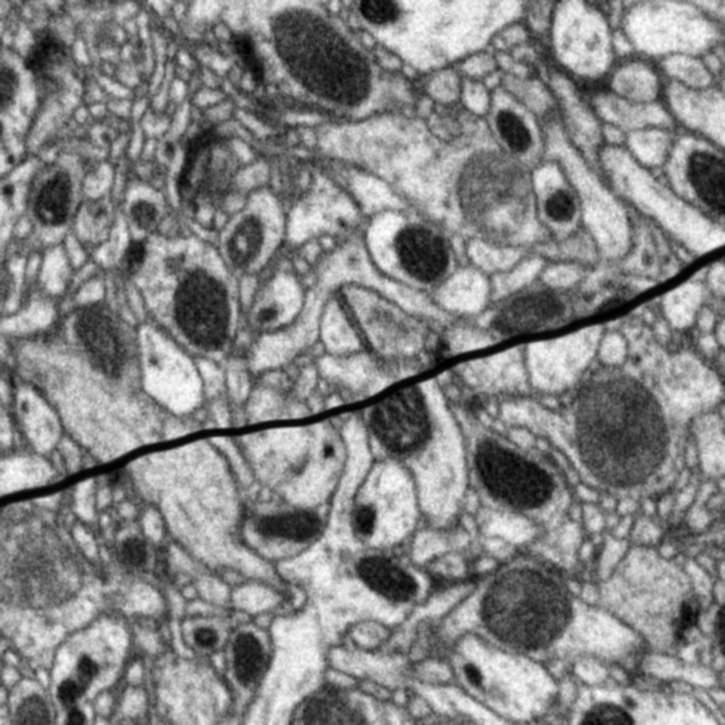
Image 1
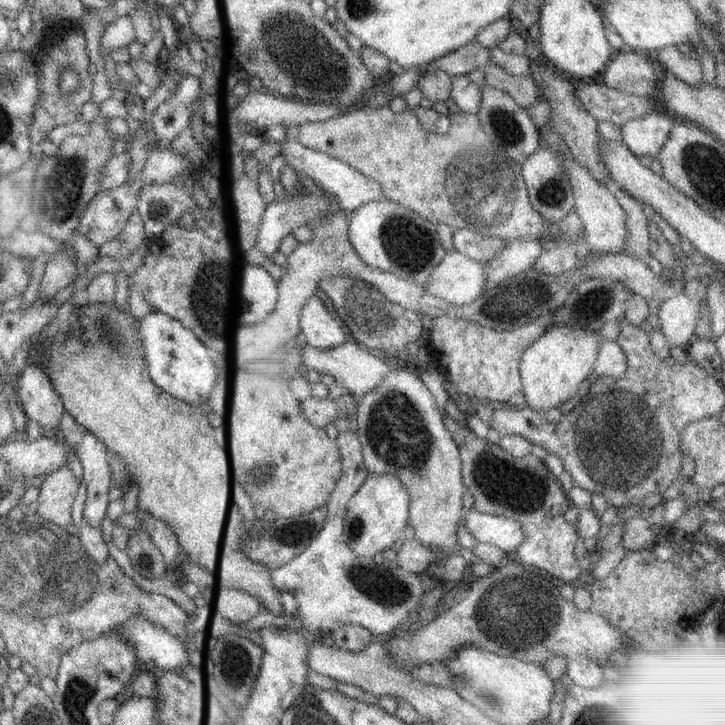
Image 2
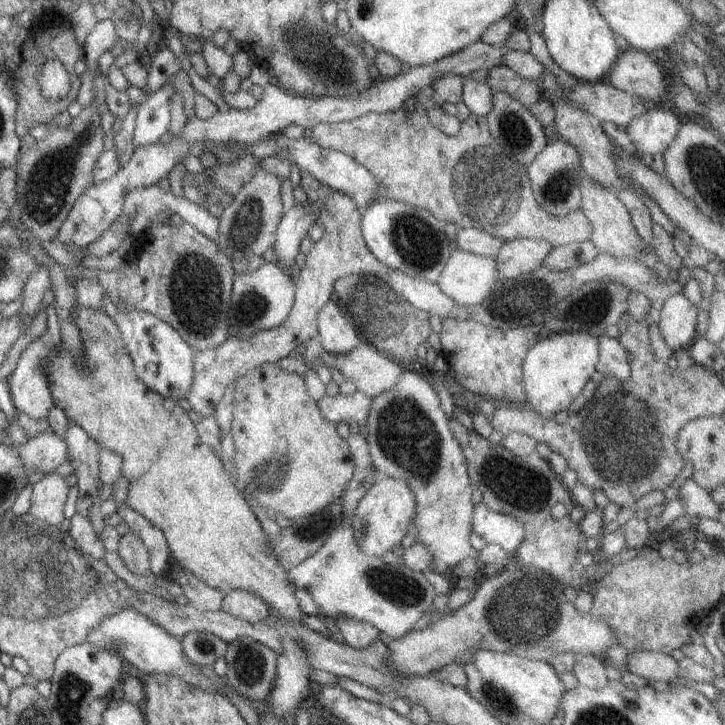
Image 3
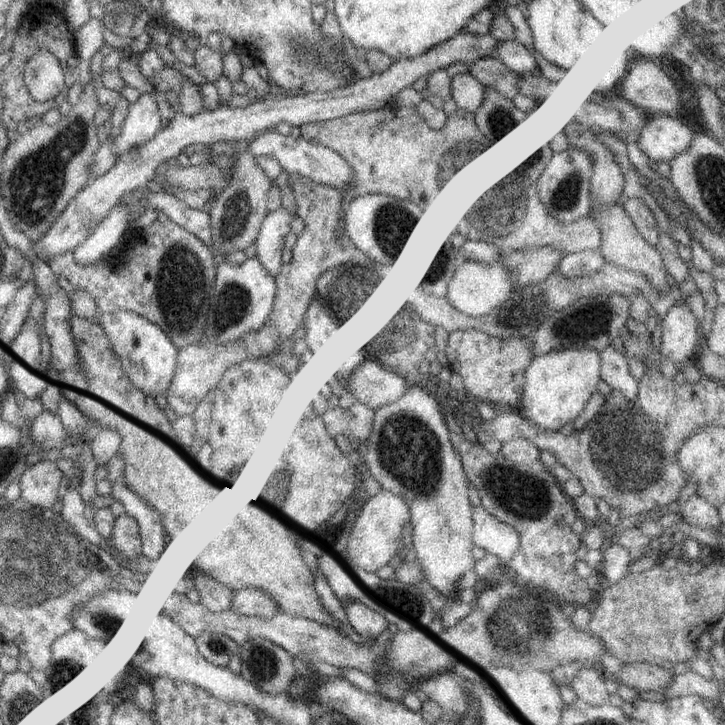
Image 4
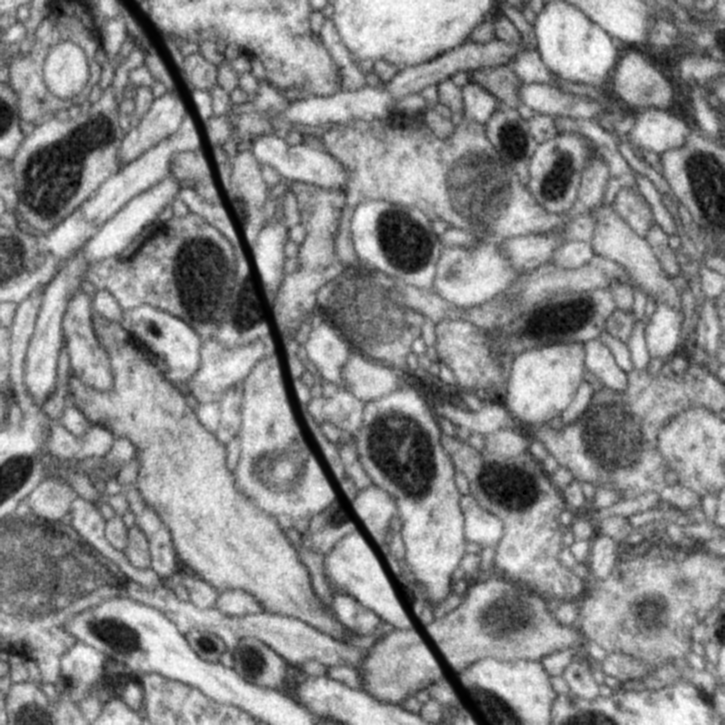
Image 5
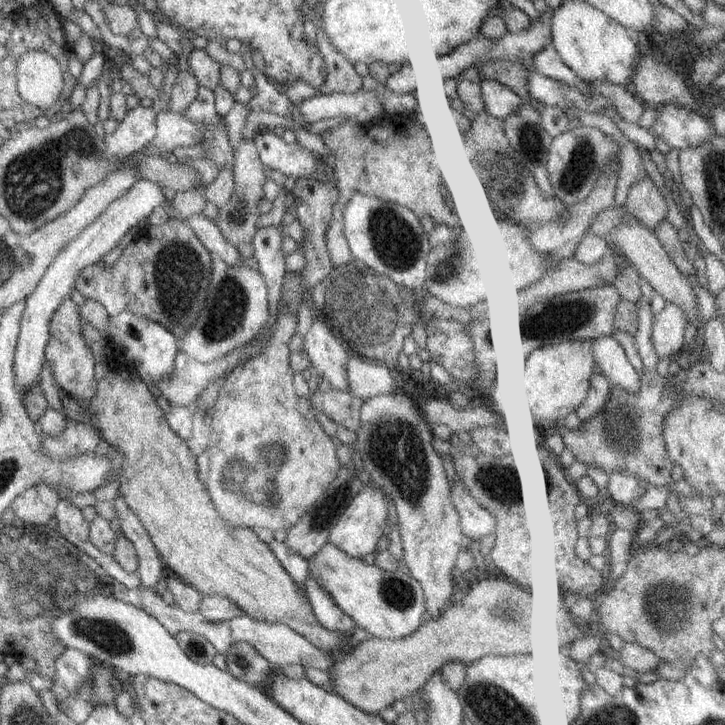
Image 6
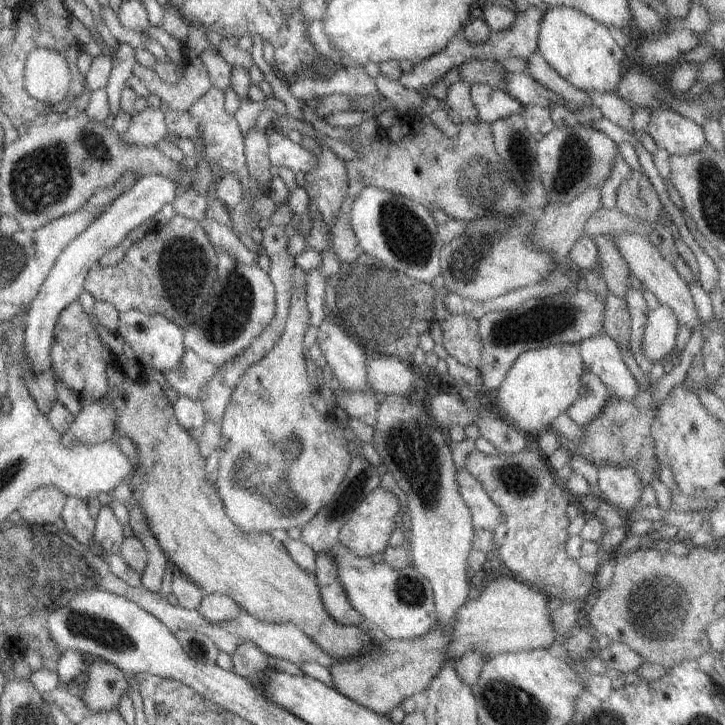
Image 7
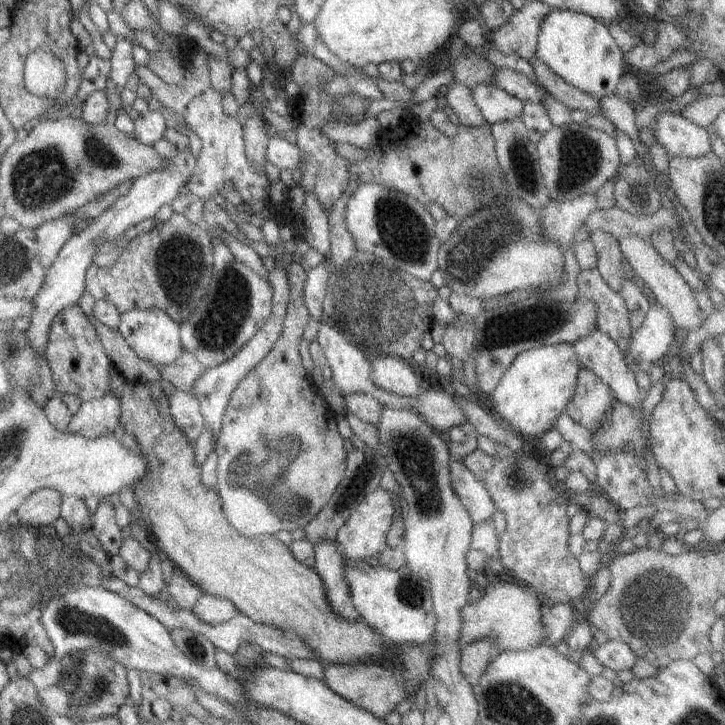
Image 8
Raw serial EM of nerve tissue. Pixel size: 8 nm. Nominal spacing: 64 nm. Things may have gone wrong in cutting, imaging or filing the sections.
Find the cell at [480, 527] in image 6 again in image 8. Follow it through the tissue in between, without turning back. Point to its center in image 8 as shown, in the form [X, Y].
[470, 493]

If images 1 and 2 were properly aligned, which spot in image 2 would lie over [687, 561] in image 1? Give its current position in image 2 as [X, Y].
[684, 565]

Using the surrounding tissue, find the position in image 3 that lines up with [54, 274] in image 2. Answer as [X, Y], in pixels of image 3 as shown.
[43, 274]

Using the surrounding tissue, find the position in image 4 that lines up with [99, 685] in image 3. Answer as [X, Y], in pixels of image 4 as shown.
[112, 687]

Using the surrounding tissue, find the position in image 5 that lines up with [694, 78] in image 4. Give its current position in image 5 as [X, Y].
[682, 69]

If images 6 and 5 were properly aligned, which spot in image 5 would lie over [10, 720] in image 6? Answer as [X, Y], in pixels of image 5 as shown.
[15, 718]

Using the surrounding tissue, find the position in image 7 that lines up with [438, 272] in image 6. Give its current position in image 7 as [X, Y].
[454, 269]

